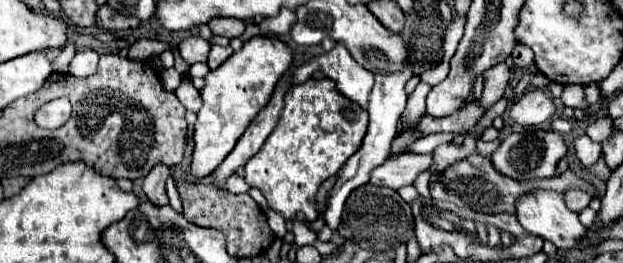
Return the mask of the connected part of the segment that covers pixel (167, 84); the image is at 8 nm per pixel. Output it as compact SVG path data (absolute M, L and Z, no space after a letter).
M170 68L170 70L164 70L162 72L162 78L164 78L164 88L166 90L176 90L182 82L182 74L176 72L176 68Z

